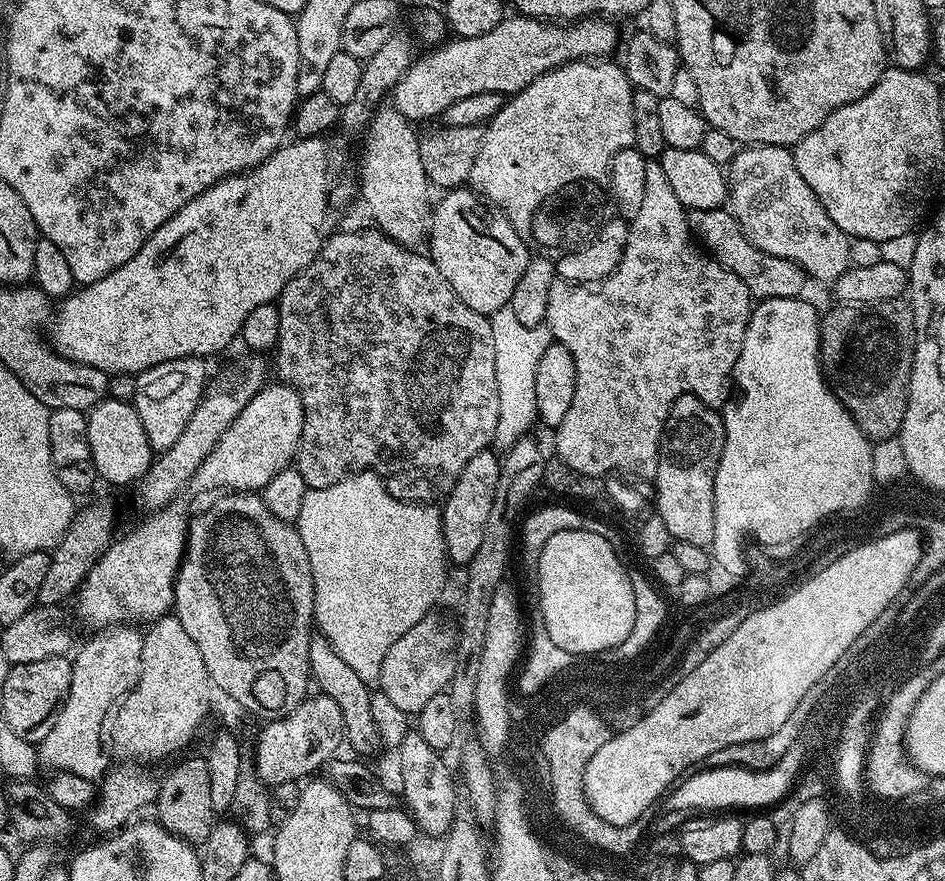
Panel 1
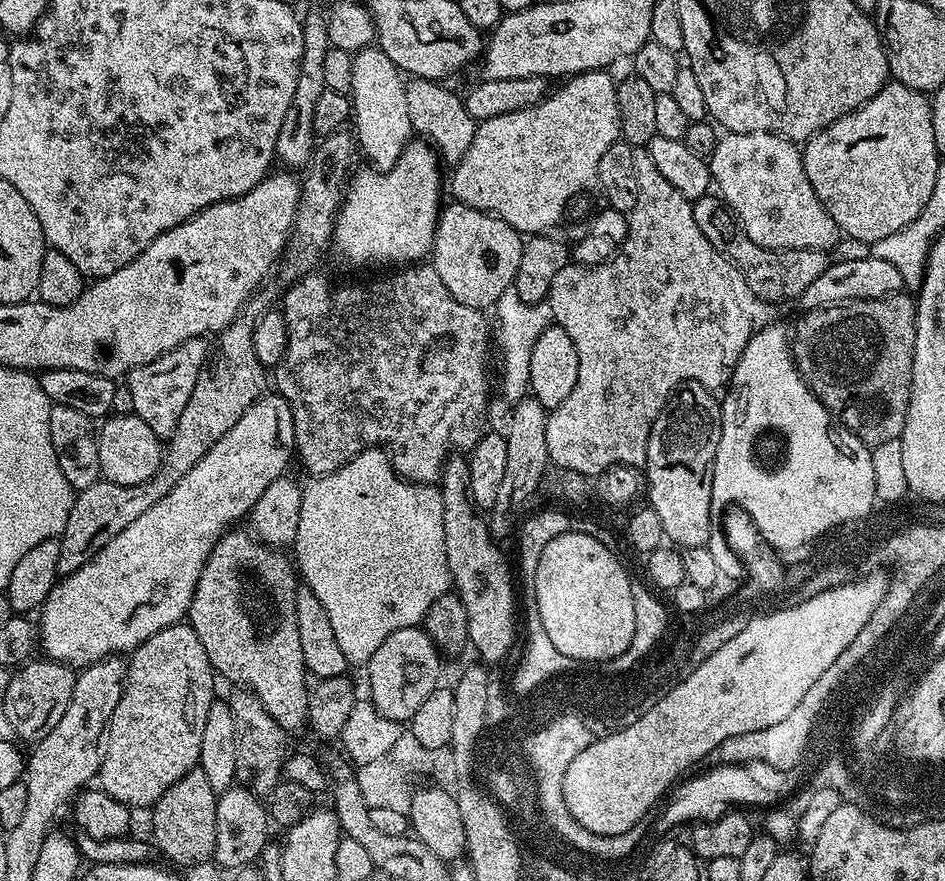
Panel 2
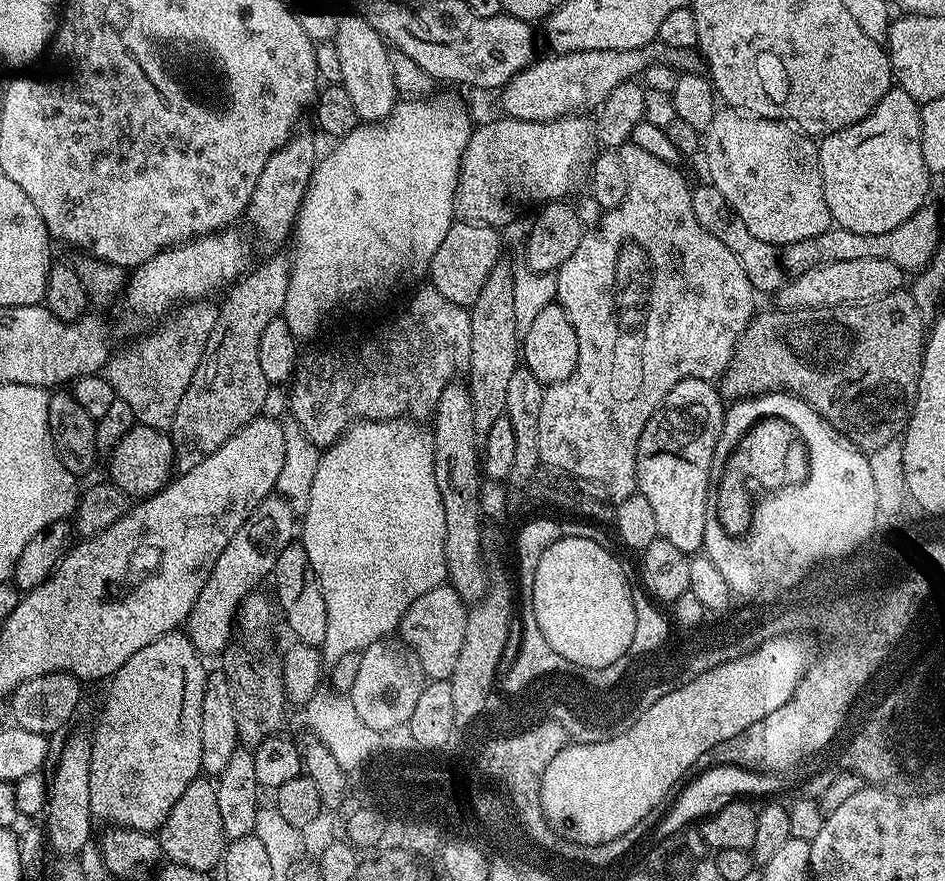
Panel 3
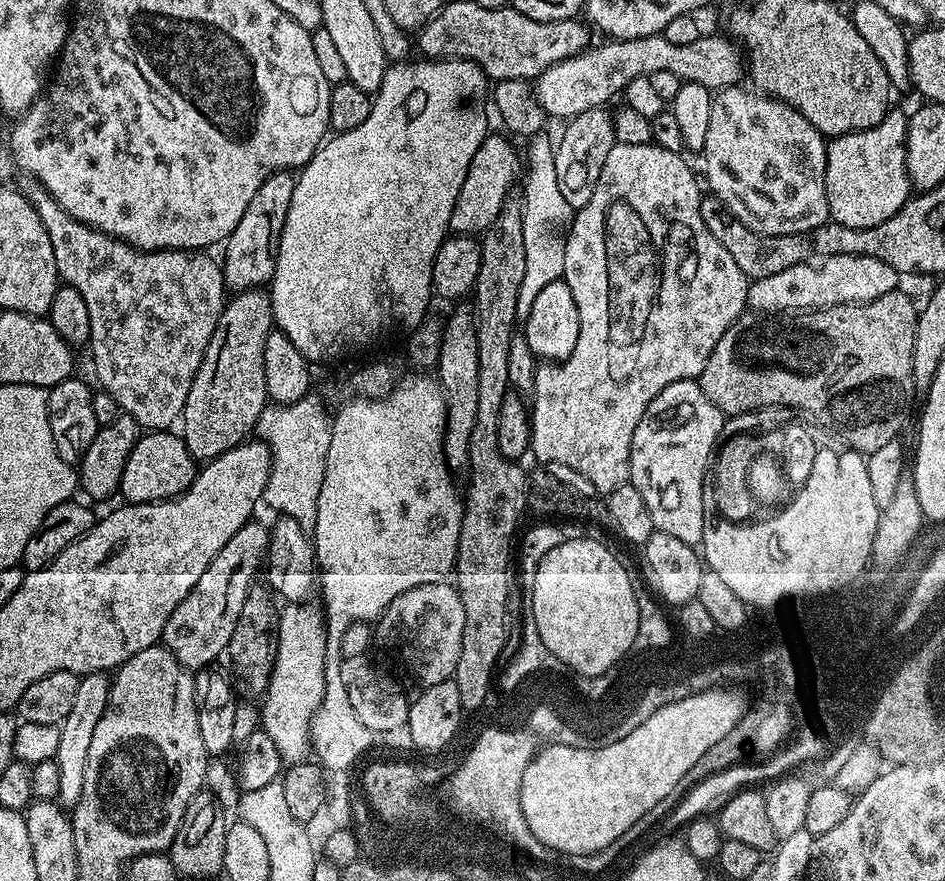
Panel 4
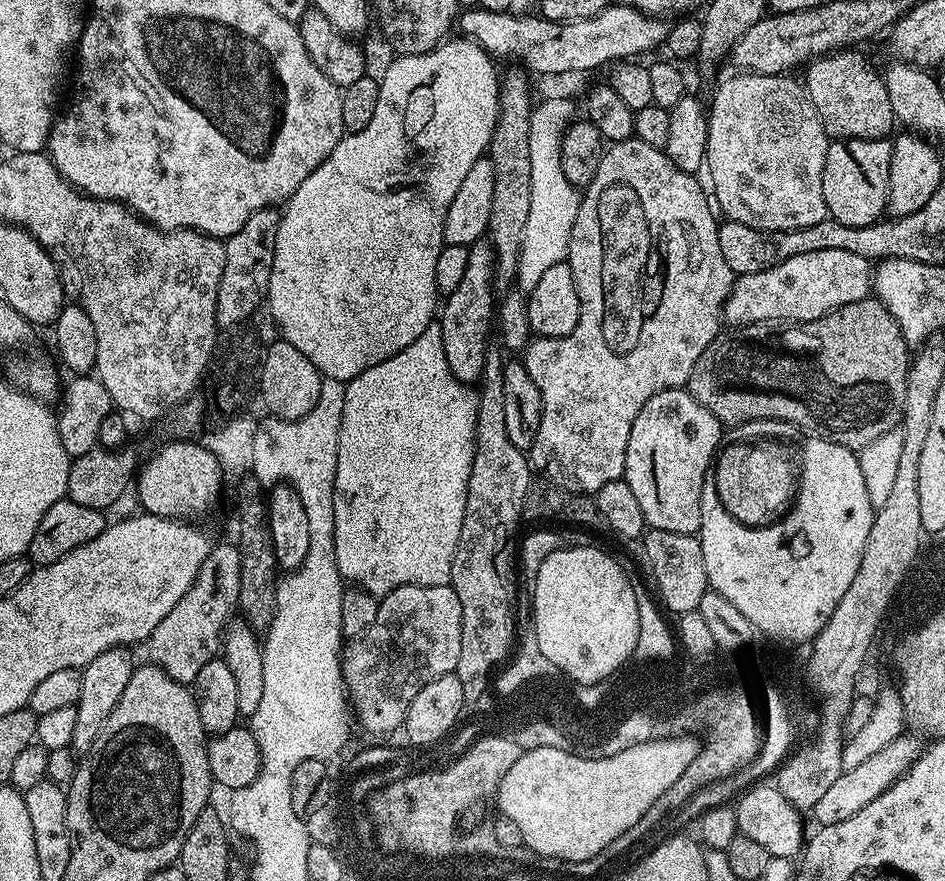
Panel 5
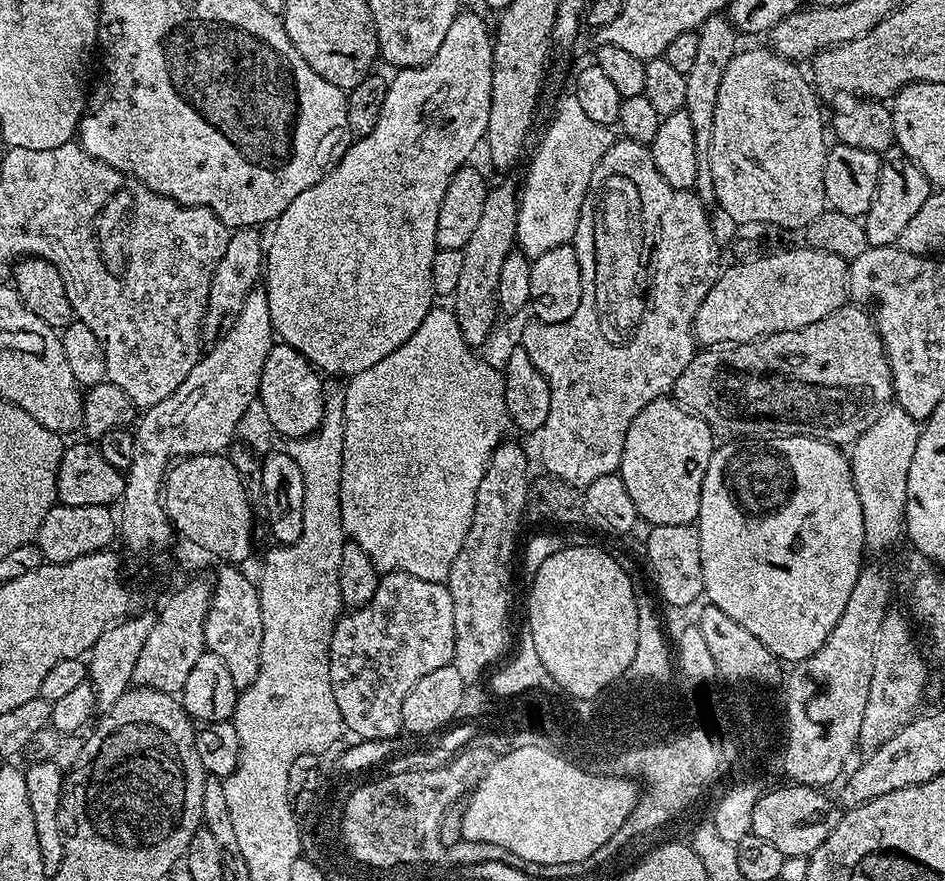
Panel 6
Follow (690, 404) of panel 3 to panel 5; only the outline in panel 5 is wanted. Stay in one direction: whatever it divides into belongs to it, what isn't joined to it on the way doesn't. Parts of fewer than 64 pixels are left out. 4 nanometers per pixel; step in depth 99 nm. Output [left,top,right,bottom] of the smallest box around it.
[623,388,721,536]

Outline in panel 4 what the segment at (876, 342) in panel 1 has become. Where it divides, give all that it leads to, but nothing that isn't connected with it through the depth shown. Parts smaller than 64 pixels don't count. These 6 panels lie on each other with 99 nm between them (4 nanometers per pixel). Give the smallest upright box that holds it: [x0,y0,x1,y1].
[698,290,918,454]

